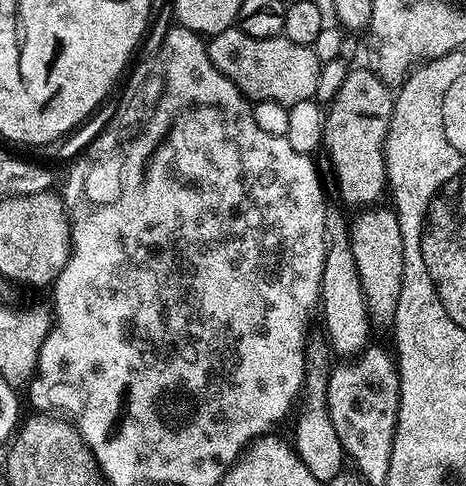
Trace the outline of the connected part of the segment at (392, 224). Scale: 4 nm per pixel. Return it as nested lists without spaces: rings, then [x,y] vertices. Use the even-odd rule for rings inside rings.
[[[373,206],[368,210],[358,213],[359,218],[352,221],[350,227],[351,245],[353,246],[353,262],[357,262],[357,270],[361,278],[361,290],[365,298],[367,316],[371,319],[376,329],[390,329],[395,323],[397,314],[397,298],[401,298],[401,286],[403,285],[403,271],[405,270],[405,246],[401,238],[401,226],[399,217],[390,207]]]

